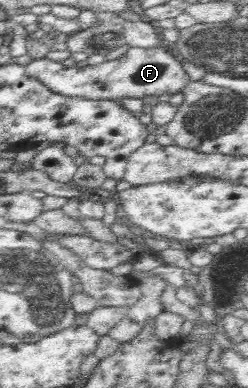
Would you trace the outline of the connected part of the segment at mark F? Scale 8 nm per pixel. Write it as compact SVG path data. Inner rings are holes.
M165 45L147 49L130 47L118 59L106 60L98 65L86 65L83 68L66 67L44 56L26 64L25 69L29 76L43 82L44 86L56 91L56 94L81 95L87 99L108 99L116 102L125 97L141 99L144 96L173 95L181 92L188 82L203 79L208 72L203 66L198 68L186 60L183 64L180 63Z

